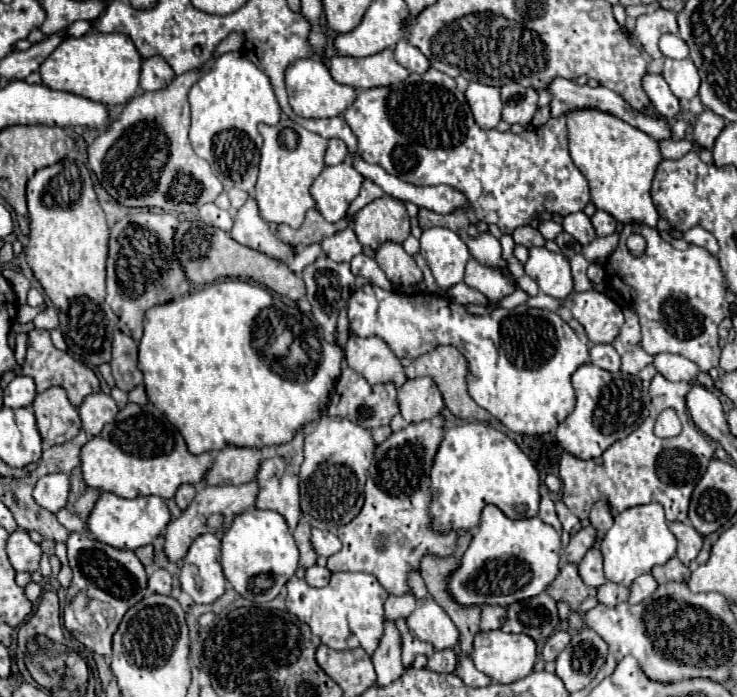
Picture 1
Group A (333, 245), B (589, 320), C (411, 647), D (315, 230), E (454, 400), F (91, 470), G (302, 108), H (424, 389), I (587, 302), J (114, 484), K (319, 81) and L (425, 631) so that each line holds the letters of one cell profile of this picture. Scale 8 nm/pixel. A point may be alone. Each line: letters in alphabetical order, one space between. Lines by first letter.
A
B I
C
D
E
F J
G K
H
L

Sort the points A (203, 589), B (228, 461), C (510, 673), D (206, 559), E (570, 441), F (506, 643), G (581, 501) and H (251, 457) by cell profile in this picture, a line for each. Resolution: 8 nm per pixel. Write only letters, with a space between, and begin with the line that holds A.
A D
B H
C F
E
G

